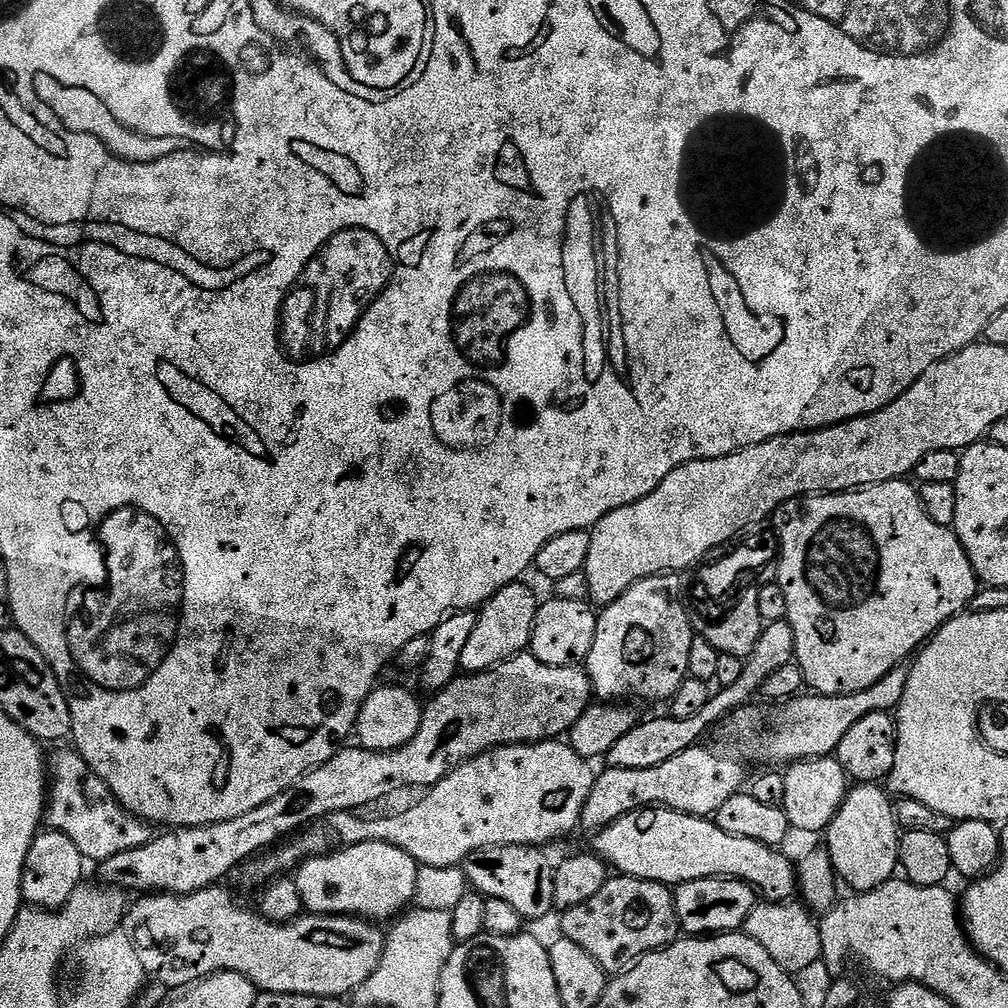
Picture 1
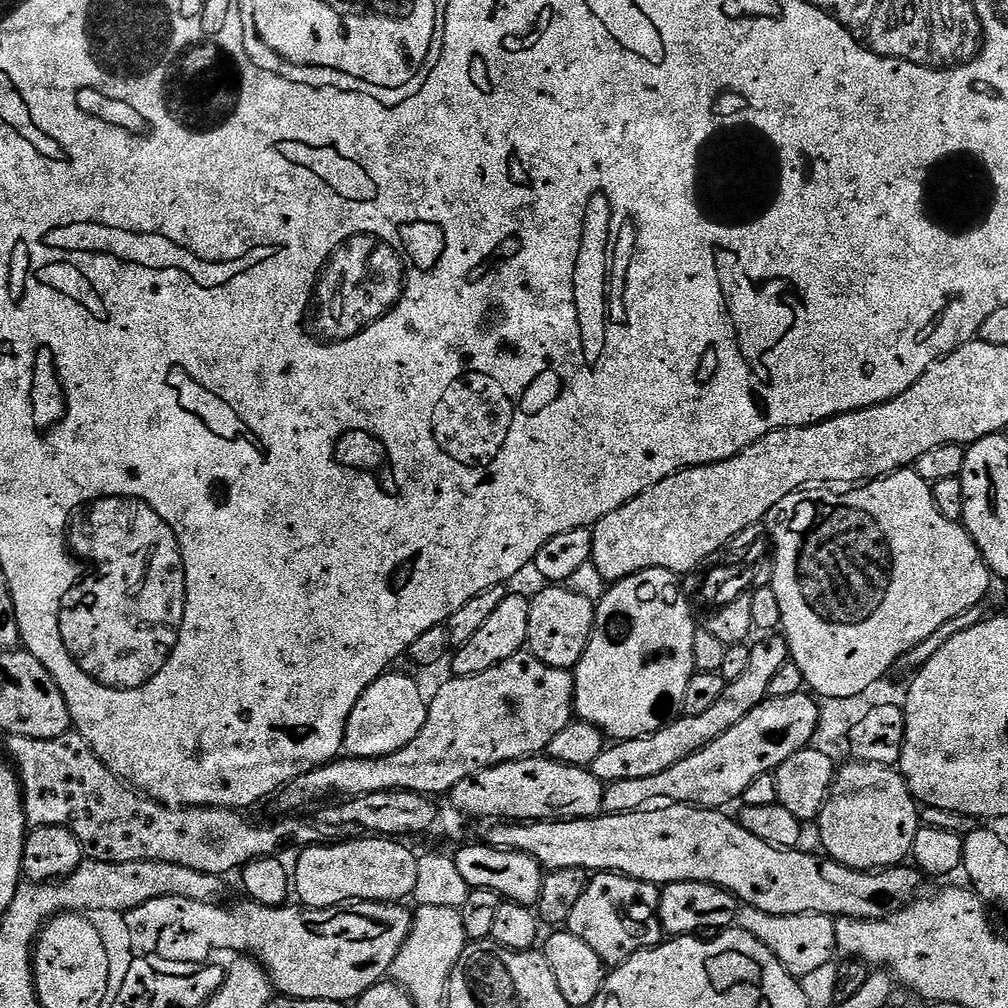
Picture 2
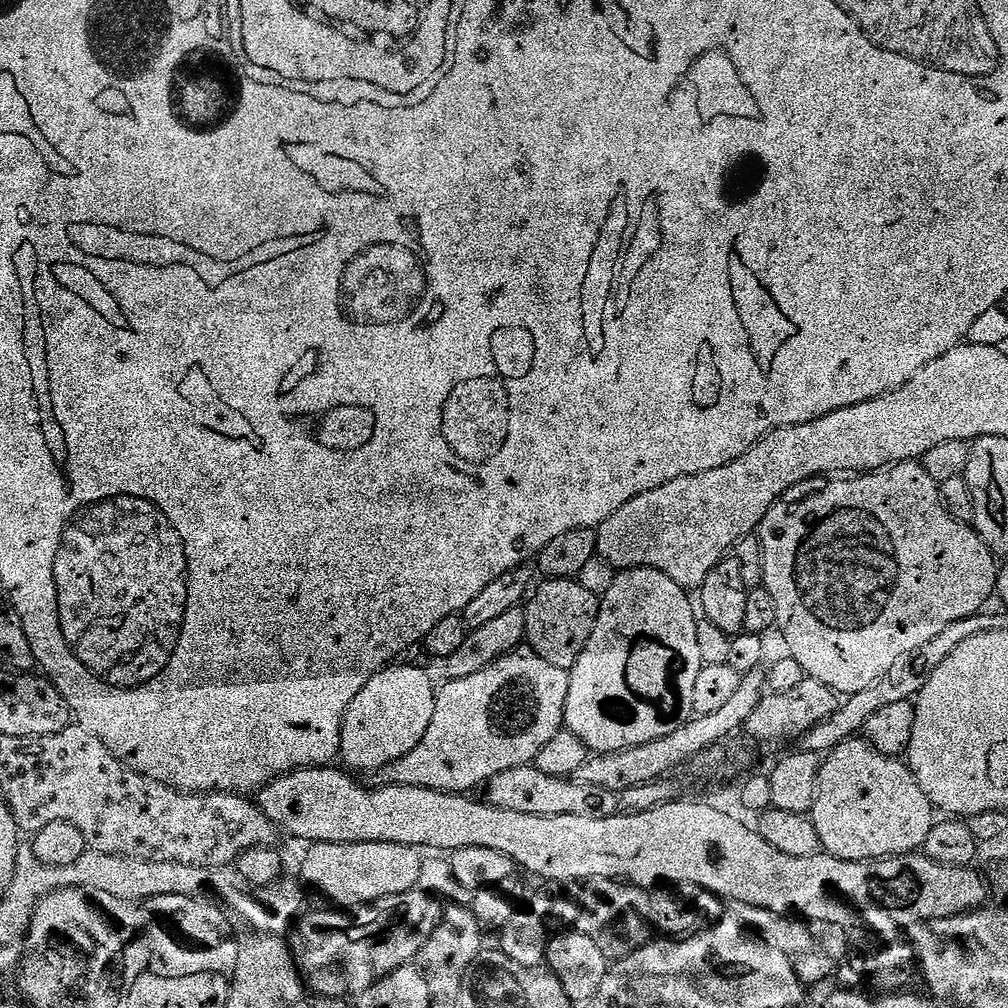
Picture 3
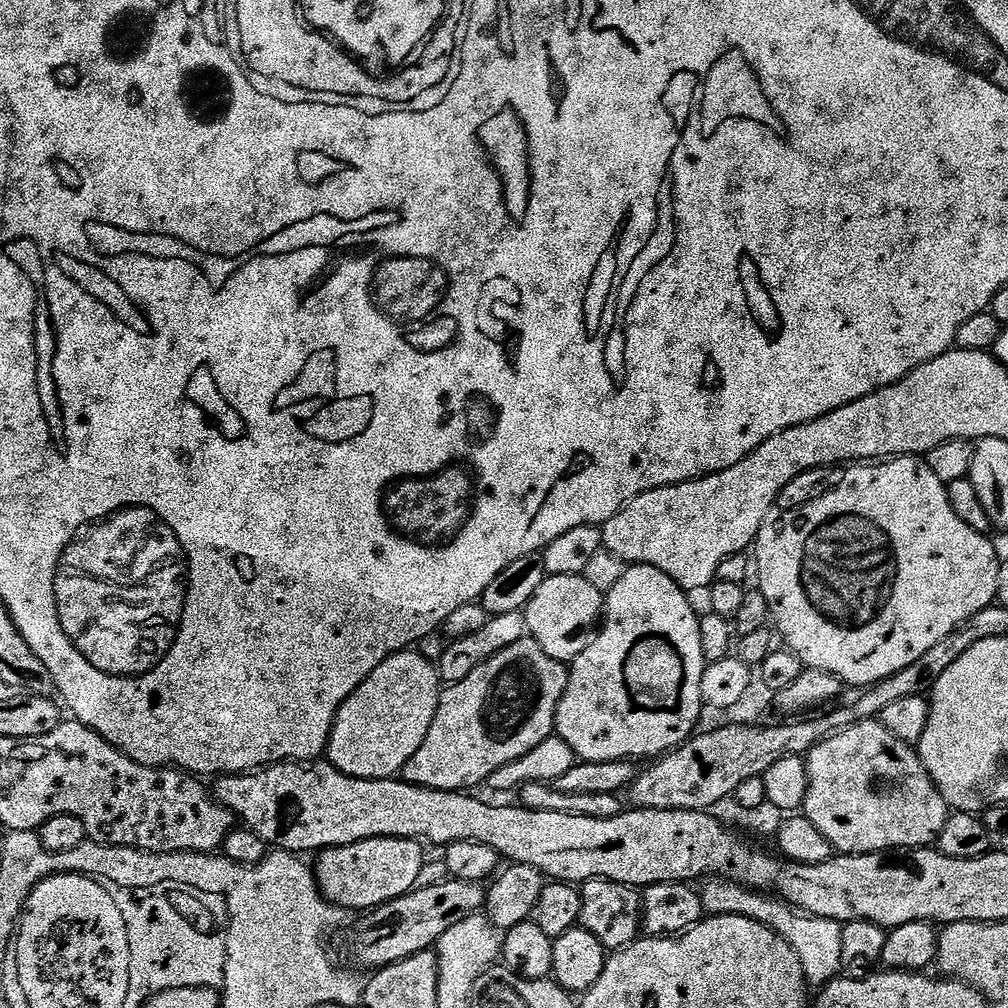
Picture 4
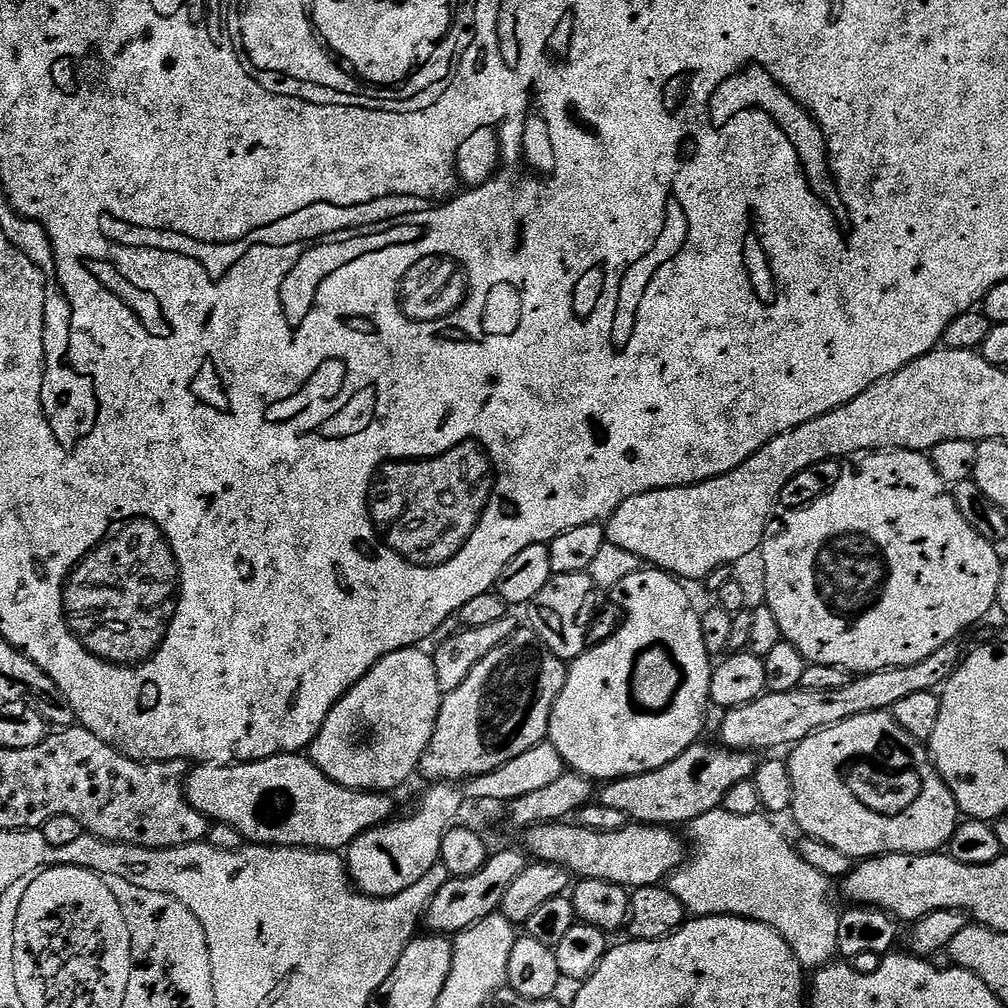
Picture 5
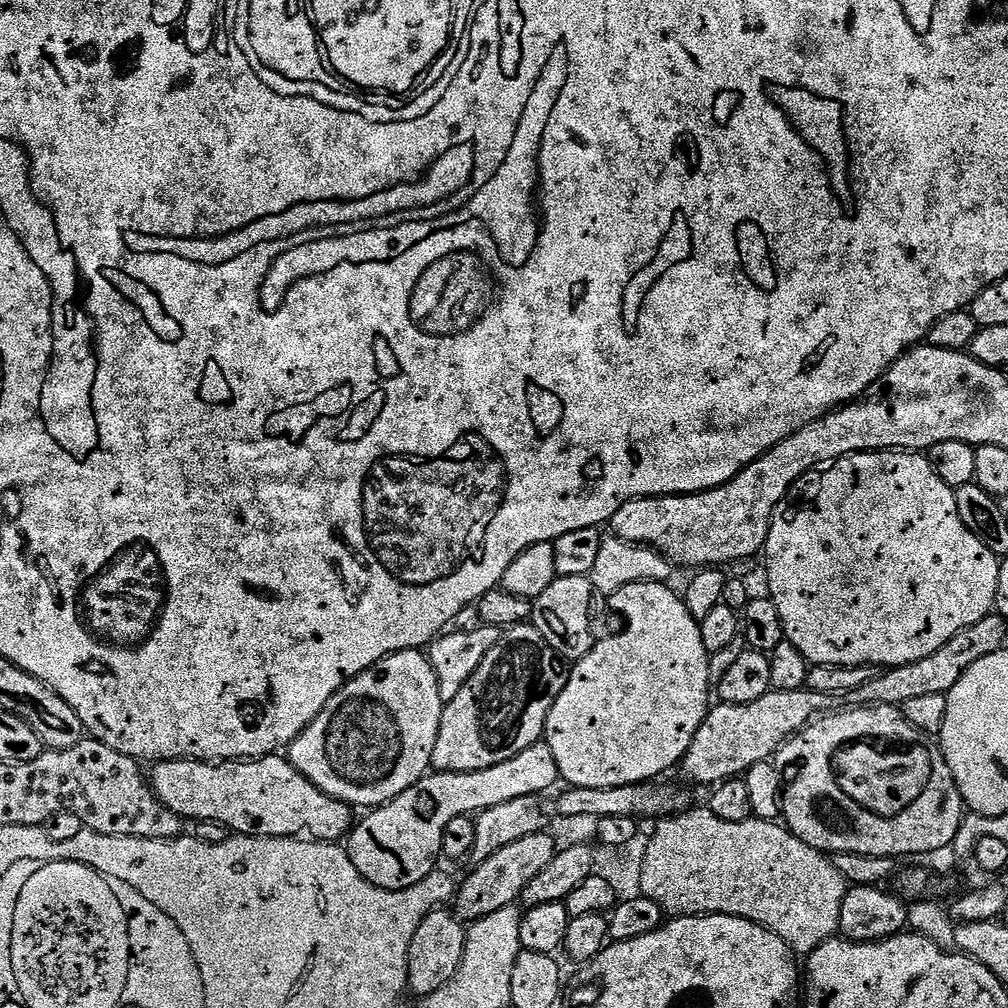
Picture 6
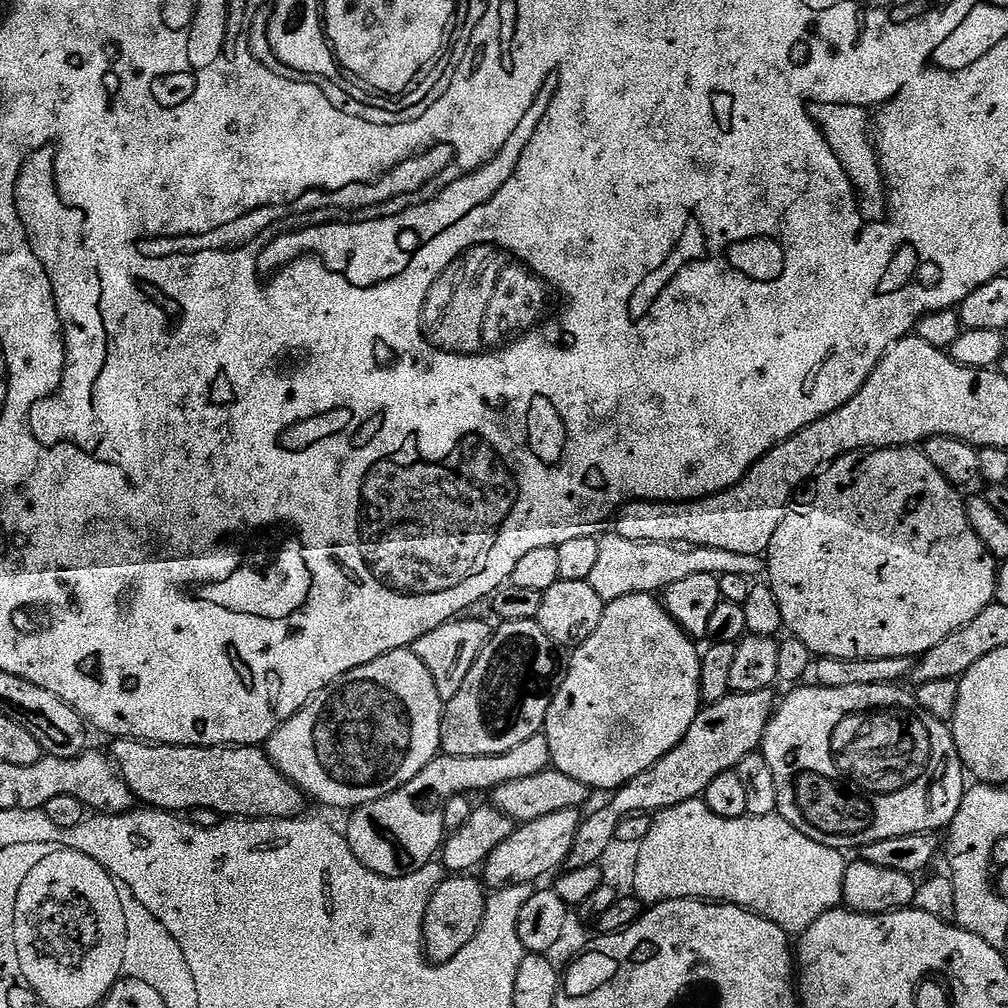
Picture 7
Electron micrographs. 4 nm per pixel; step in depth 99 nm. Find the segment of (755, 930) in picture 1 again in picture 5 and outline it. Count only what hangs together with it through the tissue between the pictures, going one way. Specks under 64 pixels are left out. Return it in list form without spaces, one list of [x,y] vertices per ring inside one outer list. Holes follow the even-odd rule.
[[[723,807],[715,808],[713,812],[702,814],[702,818],[693,820],[690,825],[692,831],[692,844],[690,840],[690,855],[685,859],[684,863],[672,873],[670,877],[670,887],[672,892],[678,898],[678,902],[682,902],[685,913],[689,917],[699,918],[701,916],[744,916],[748,920],[757,920],[766,926],[770,926],[785,942],[794,950],[794,954],[798,958],[800,967],[805,970],[819,970],[829,963],[837,955],[838,952],[838,922],[840,921],[841,909],[836,908],[836,904],[832,901],[832,888],[829,877],[824,876],[818,870],[814,870],[814,866],[810,866],[810,862],[806,862],[801,858],[799,851],[791,844],[774,825],[771,824],[763,815],[739,816],[738,814],[730,814],[725,812]]]

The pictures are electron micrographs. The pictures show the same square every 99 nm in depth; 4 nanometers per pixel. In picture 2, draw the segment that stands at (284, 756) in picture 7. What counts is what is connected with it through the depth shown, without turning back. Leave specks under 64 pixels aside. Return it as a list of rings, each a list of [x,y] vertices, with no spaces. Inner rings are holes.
[[[396,671],[378,677],[366,694],[358,698],[358,706],[350,710],[344,731],[343,751],[347,755],[358,758],[389,756],[418,738],[418,730],[422,730],[428,713],[426,692],[424,696],[423,690],[410,677]]]

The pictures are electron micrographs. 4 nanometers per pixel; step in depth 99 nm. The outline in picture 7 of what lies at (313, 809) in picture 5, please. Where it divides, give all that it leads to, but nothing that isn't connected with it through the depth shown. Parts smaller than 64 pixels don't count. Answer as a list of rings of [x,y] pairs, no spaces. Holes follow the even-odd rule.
[[[117,739],[110,751],[120,777],[141,805],[157,812],[184,814],[205,808],[217,812],[220,818],[243,818],[249,822],[262,820],[290,820],[301,815],[300,807],[305,797],[295,785],[273,766],[271,758],[263,747],[251,748],[172,748],[168,744],[159,746],[139,740]]]

